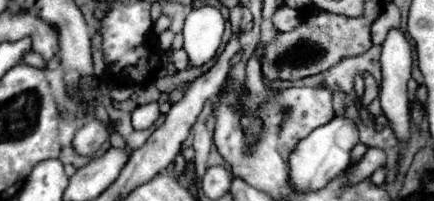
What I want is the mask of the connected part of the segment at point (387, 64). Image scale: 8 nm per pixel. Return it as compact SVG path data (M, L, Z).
M392 29L382 43L382 89L380 89L380 103L386 119L390 121L390 127L400 143L408 143L410 139L410 101L406 95L406 83L410 79L410 67L412 67L412 49L406 41L404 33L398 29Z

